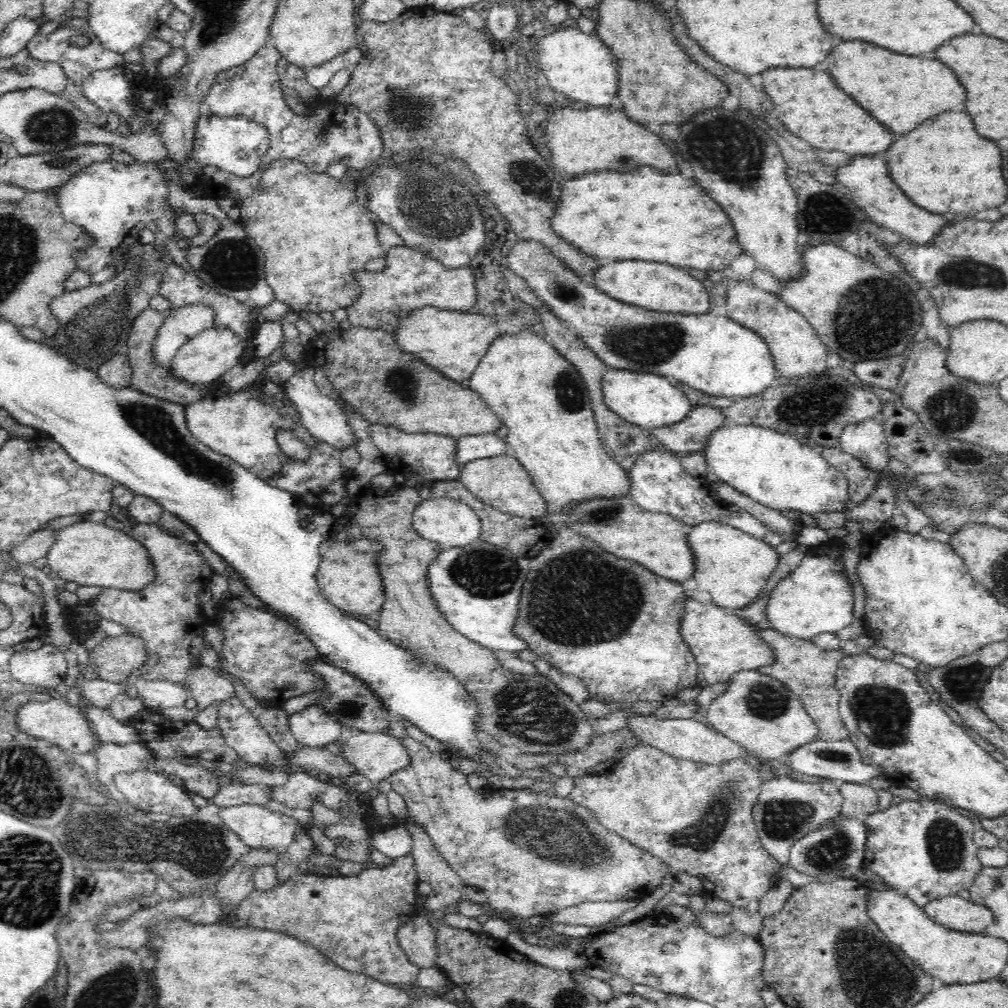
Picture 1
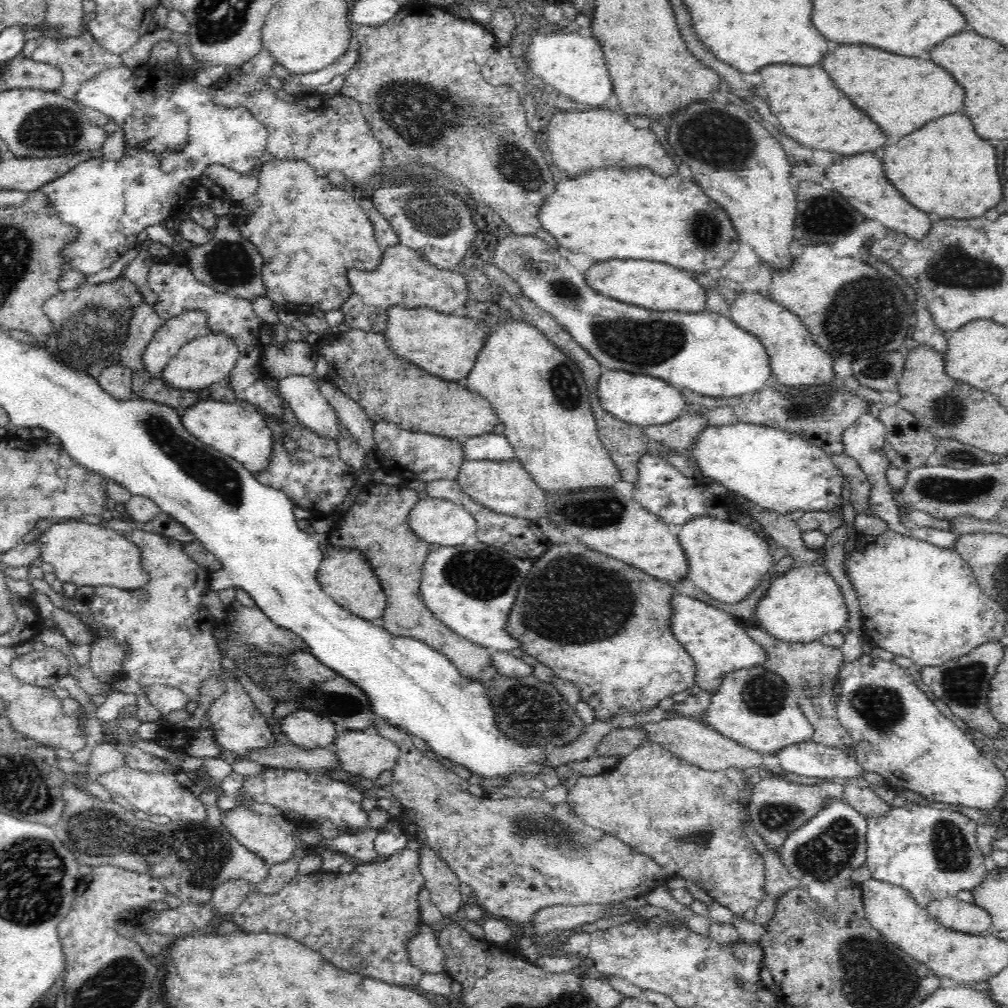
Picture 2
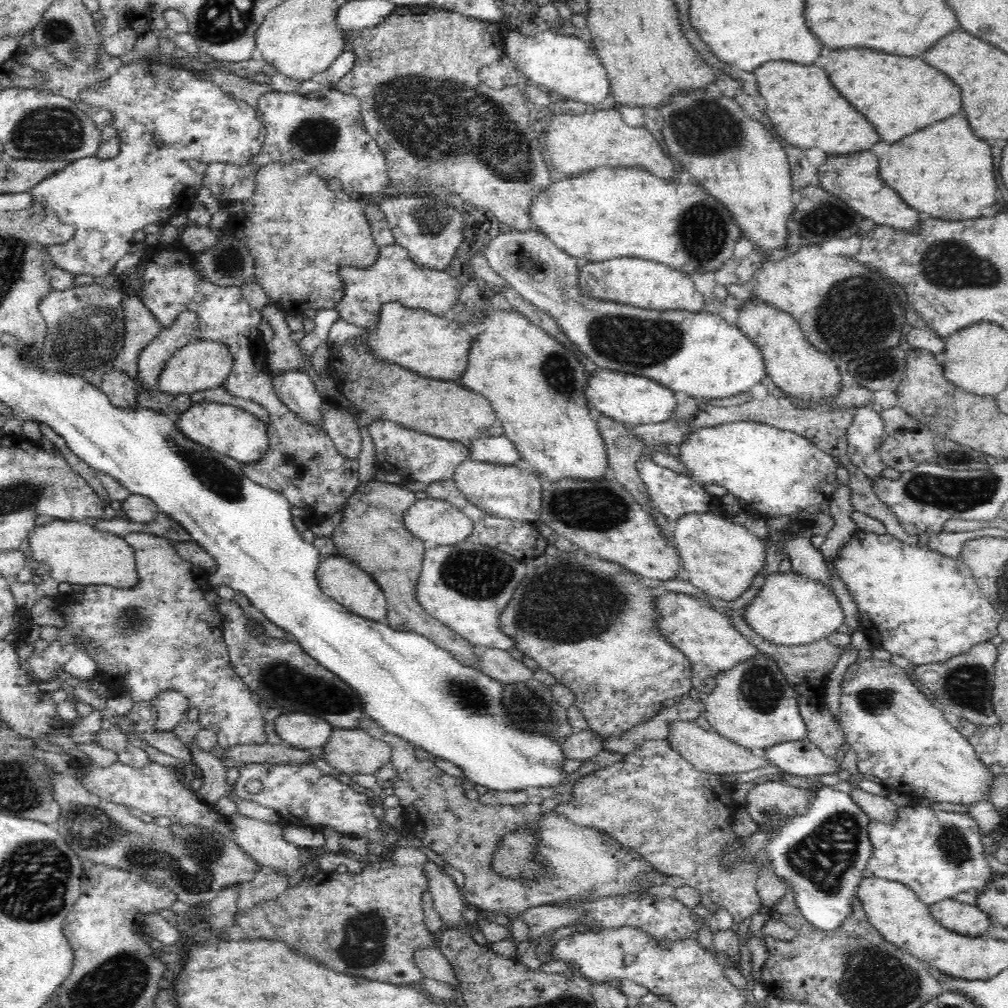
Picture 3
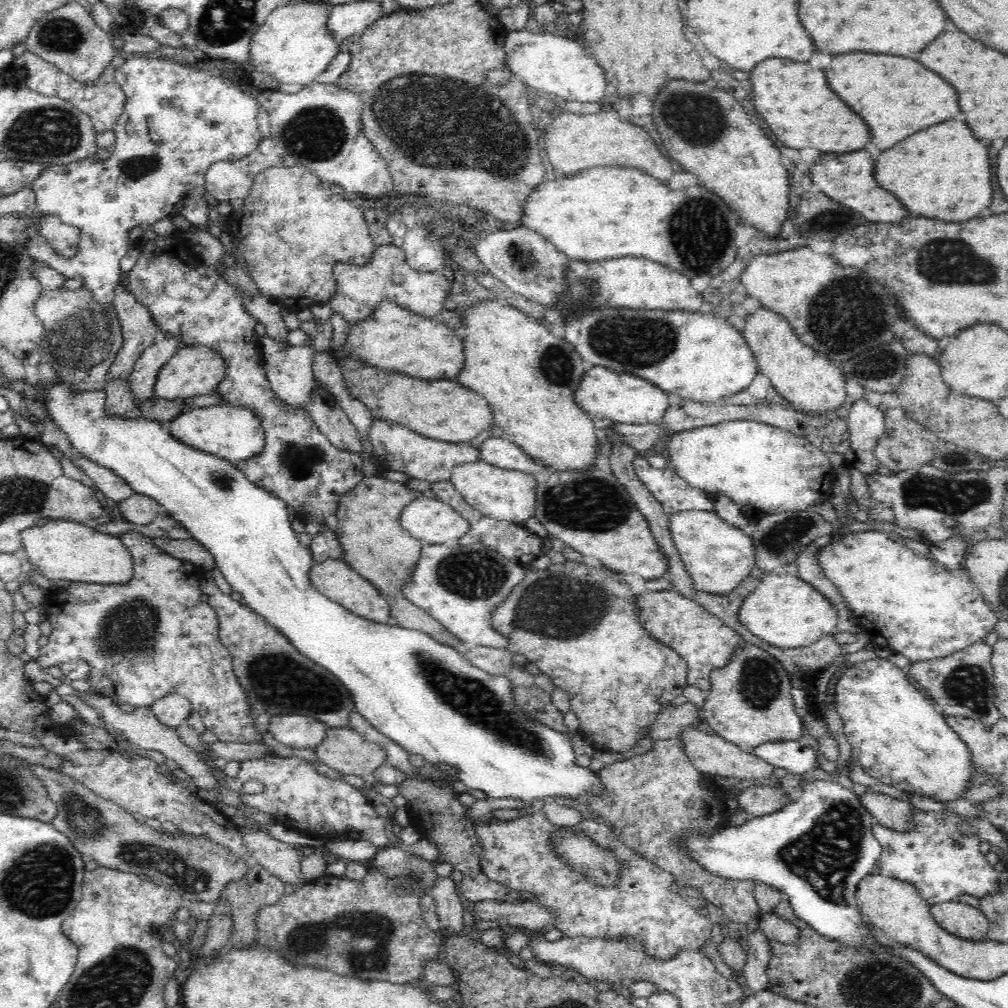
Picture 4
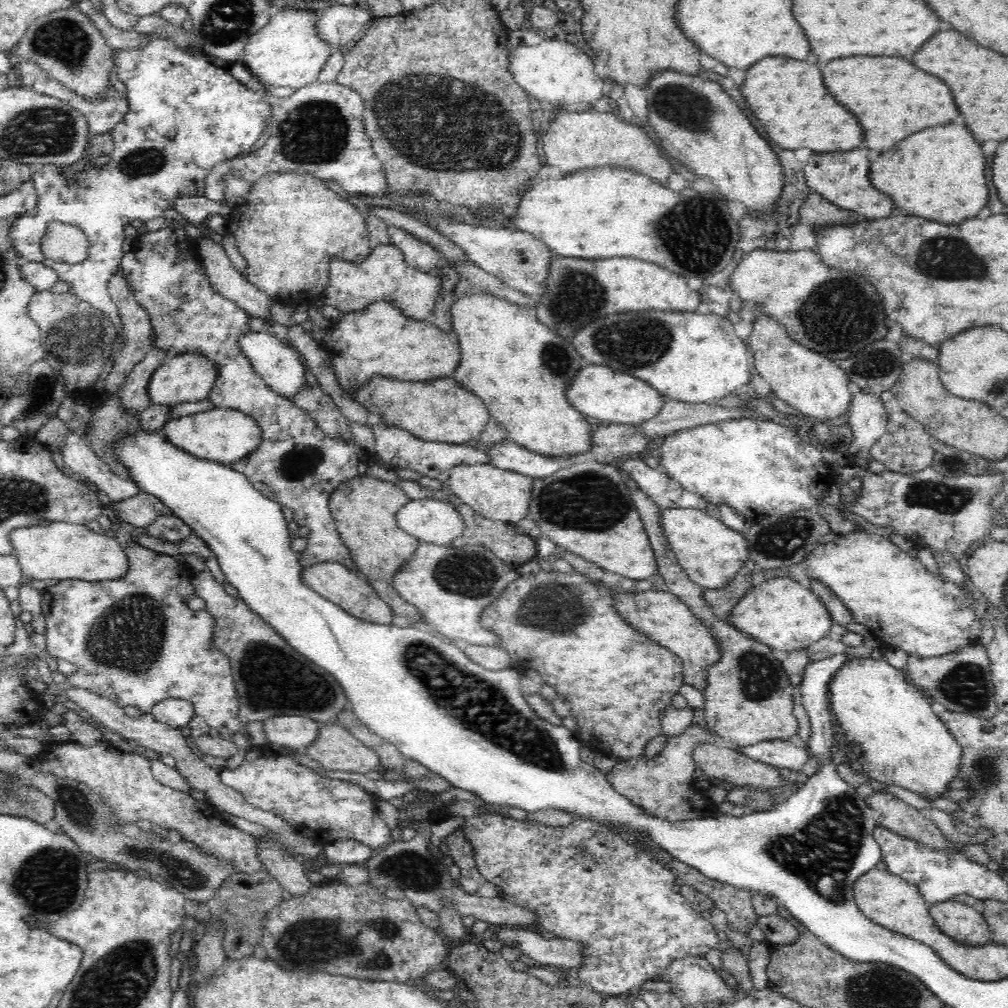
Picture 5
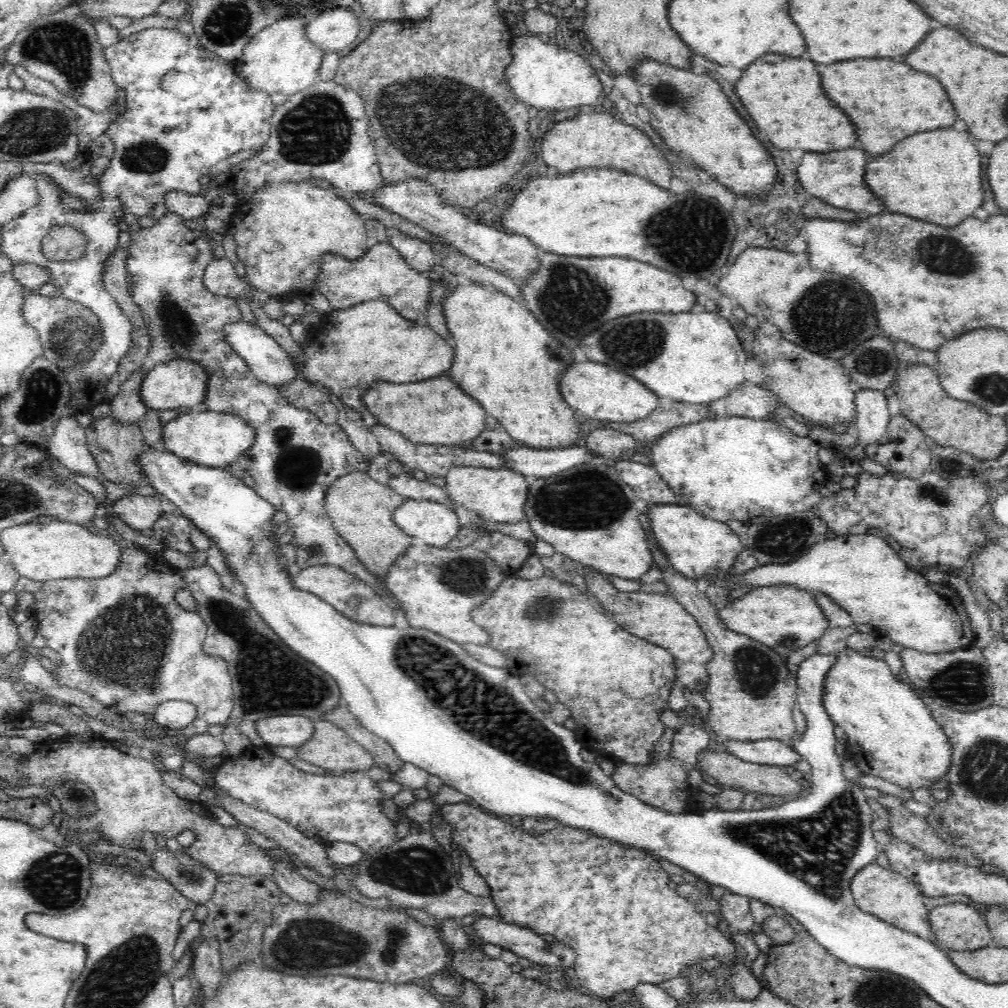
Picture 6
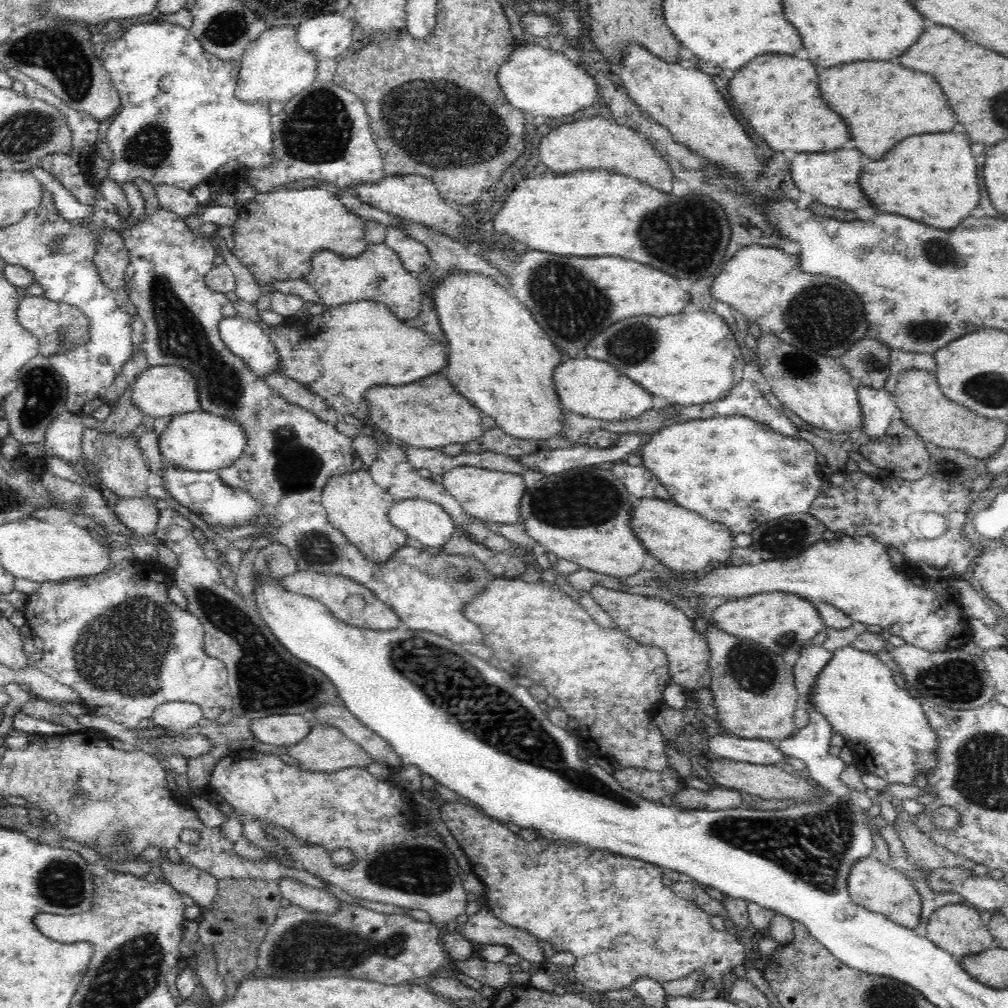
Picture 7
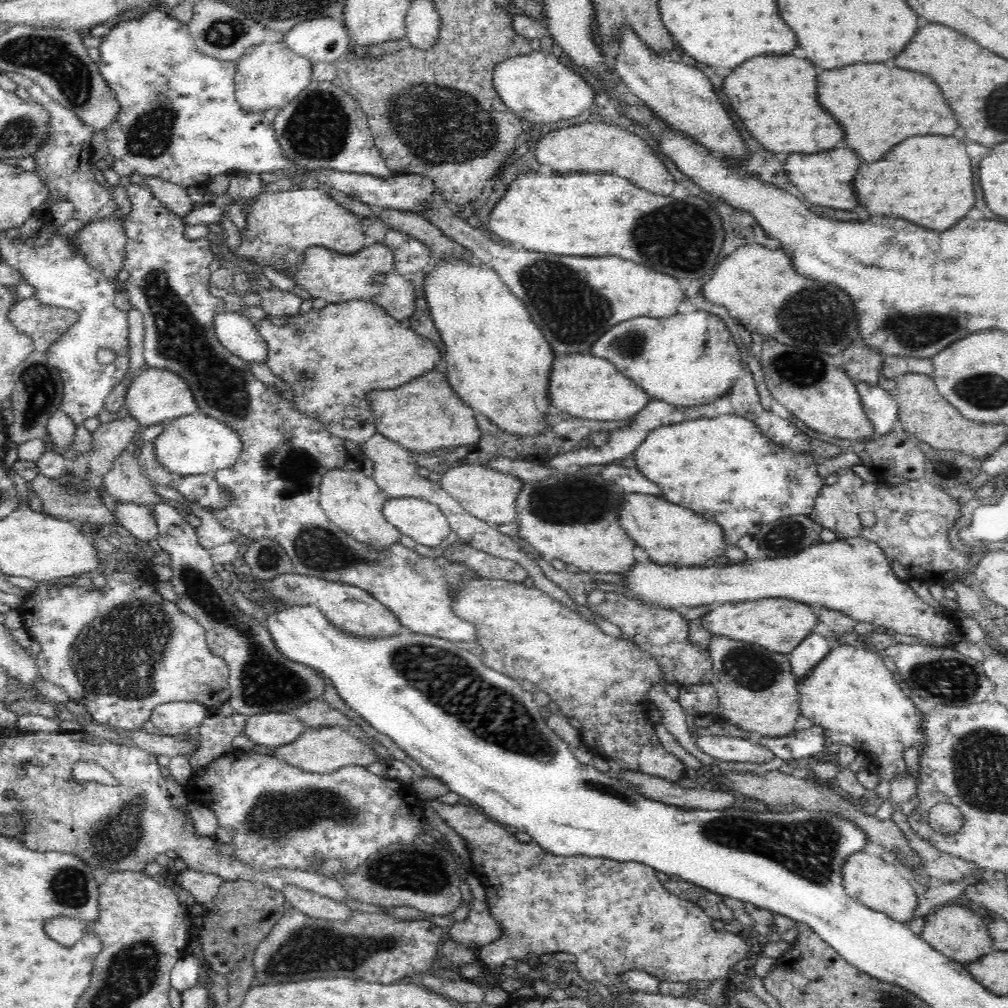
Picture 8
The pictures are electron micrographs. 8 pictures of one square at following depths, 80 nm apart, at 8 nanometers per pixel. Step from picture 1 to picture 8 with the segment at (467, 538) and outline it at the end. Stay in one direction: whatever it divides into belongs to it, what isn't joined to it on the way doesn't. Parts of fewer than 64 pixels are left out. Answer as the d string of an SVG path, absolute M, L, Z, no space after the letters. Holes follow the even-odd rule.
M391 498L384 504L383 513L402 534L426 546L442 544L453 531L438 505L419 498Z

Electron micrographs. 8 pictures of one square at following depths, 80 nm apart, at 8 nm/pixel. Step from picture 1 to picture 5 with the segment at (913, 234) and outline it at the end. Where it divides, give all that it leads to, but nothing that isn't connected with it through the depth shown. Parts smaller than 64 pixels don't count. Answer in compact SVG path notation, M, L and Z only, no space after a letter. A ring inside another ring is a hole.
M858 148L852 152L826 152L826 154L818 152L810 158L810 164L804 170L810 190L821 194L836 206L852 210L856 214L864 214L866 216L862 218L864 220L888 219L896 210L894 200L872 186L868 150Z

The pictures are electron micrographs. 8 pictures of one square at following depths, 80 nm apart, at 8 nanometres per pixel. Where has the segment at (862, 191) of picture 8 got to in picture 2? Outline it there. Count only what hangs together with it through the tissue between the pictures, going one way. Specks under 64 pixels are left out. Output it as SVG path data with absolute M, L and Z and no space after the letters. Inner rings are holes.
M960 112L930 120L898 144L888 146L884 150L884 168L906 200L924 212L940 216L938 219L980 216L998 206L1004 196L996 148L988 140L982 140L974 132L970 118Z

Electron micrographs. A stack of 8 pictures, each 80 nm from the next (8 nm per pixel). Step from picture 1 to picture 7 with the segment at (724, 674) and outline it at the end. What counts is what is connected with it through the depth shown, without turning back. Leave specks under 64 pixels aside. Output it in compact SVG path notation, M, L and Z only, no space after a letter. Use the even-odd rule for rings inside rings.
M596 584L590 590L590 595L604 611L609 613L621 632L644 645L658 646L666 651L670 661L670 678L673 682L683 687L686 692L709 688L711 652L707 637L695 628L693 619L686 616L678 606L674 606L673 602L658 596L642 596L618 591L603 584Z

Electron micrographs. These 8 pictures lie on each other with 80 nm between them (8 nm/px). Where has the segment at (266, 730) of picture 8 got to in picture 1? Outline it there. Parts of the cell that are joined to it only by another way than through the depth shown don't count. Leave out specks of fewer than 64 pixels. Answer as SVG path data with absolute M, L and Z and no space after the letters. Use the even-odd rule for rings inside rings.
M311 705L289 717L290 731L294 733L298 744L304 746L324 747L335 742L342 732L342 721L325 706Z

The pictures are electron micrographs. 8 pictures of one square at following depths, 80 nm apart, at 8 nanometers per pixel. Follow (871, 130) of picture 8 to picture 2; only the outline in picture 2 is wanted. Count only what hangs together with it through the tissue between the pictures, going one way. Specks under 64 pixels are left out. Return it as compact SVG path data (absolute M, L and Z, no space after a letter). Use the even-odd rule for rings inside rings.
M844 44L828 52L822 66L830 72L838 88L880 124L888 136L910 134L932 118L944 116L946 112L958 112L964 104L964 88L956 84L946 68L930 60L898 56L868 44Z

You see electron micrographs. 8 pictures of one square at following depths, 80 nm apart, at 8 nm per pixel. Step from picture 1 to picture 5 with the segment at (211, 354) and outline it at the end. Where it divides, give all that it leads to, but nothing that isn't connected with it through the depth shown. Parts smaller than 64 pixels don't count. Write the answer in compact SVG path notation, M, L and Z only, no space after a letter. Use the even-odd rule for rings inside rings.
M184 352L168 357L150 380L150 400L156 404L174 406L182 402L198 402L209 396L218 378L220 378L218 364L202 353Z

